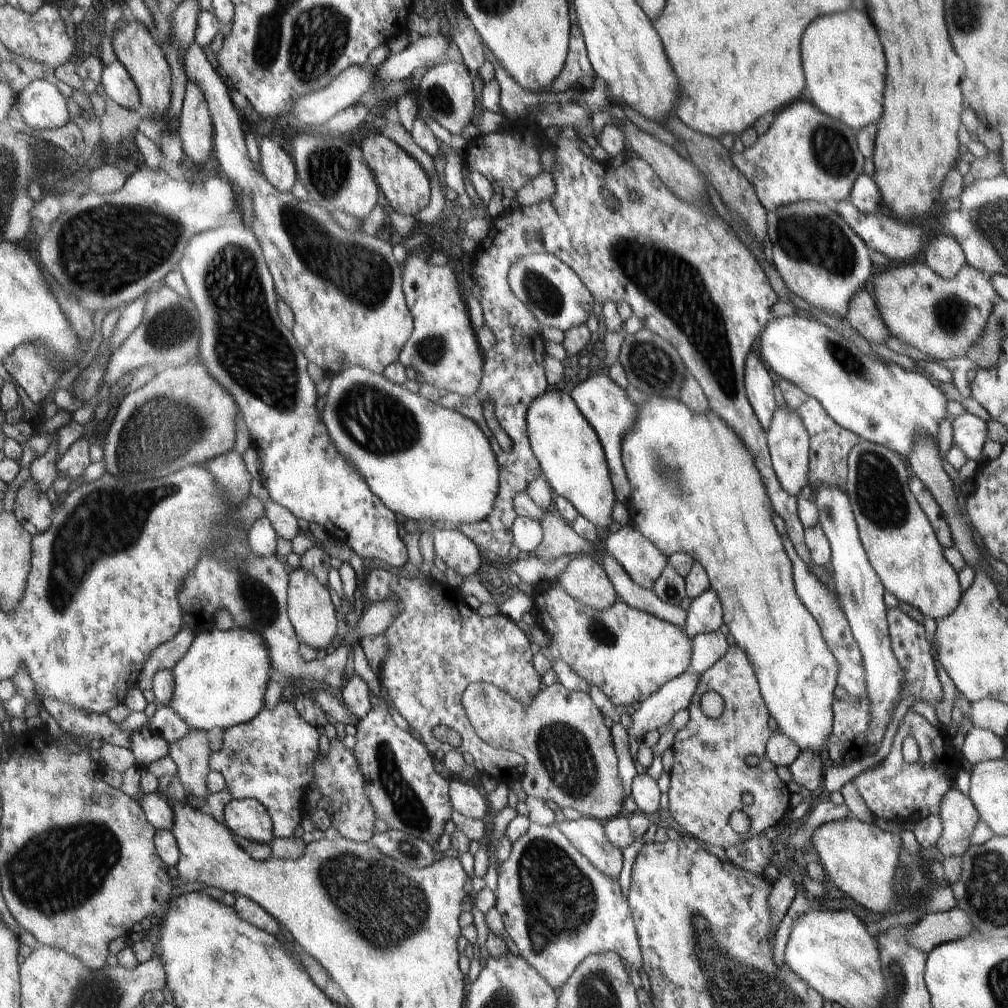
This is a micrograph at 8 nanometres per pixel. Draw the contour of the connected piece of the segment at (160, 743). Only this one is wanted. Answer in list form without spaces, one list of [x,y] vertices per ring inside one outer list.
[[[140,727],[130,732],[131,748],[138,768],[146,768],[152,762],[169,756],[169,742],[158,732]]]

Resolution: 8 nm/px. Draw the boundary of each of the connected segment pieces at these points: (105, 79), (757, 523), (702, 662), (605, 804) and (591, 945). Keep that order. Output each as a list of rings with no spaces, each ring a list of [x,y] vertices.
[[[118,59],[110,66],[104,65],[101,83],[106,95],[116,104],[133,111],[136,111],[142,104],[140,92],[134,80]]]
[[[648,396],[648,400],[638,408],[638,418],[636,424],[630,432],[624,434],[622,438],[621,460],[623,468],[626,471],[626,480],[630,484],[630,503],[627,506],[632,527],[640,534],[644,535],[666,558],[670,558],[673,554],[684,553],[691,556],[696,562],[700,562],[700,566],[704,568],[709,578],[710,590],[716,592],[720,604],[723,608],[724,623],[728,626],[732,636],[734,636],[737,645],[748,656],[748,660],[752,665],[754,674],[756,675],[758,686],[766,702],[766,706],[776,724],[778,731],[788,736],[801,751],[810,750],[814,754],[820,754],[822,750],[826,750],[829,746],[828,736],[832,732],[832,722],[834,722],[832,704],[834,702],[834,688],[836,688],[838,674],[838,662],[822,636],[822,630],[818,626],[816,619],[808,612],[803,602],[798,598],[794,586],[794,578],[792,572],[792,562],[788,558],[787,552],[784,550],[781,536],[776,531],[772,522],[772,513],[774,512],[768,492],[764,488],[764,482],[754,464],[752,454],[746,450],[744,442],[724,424],[722,418],[718,418],[712,410],[708,410],[706,414],[696,414],[690,408],[684,406],[676,398],[658,398],[658,396]]]
[[[720,629],[716,632],[698,634],[698,636],[694,636],[691,640],[692,656],[688,671],[700,677],[710,666],[718,662],[726,654],[729,647],[726,635]]]
[[[556,682],[550,686],[547,686],[546,689],[540,690],[540,692],[538,692],[538,694],[532,698],[532,702],[530,702],[528,706],[524,706],[524,704],[520,704],[520,702],[514,700],[507,693],[507,691],[501,691],[492,683],[472,683],[471,685],[468,685],[468,688],[462,695],[461,705],[464,707],[475,733],[484,742],[487,742],[494,748],[516,751],[518,754],[524,756],[526,766],[523,777],[520,779],[520,783],[524,792],[526,793],[526,796],[536,797],[545,801],[552,800],[552,802],[556,802],[561,809],[573,808],[574,810],[580,812],[582,817],[596,819],[597,821],[601,822],[605,822],[608,819],[614,818],[616,814],[622,811],[623,802],[625,800],[624,786],[622,784],[622,780],[620,780],[617,769],[617,756],[614,746],[612,746],[611,732],[610,729],[604,725],[603,714],[598,710],[598,707],[592,700],[592,697],[587,692],[568,690],[565,686],[562,686],[562,684]]]
[[[530,822],[528,832],[526,832],[522,838],[518,838],[516,842],[511,843],[511,853],[508,860],[505,860],[497,867],[498,882],[495,891],[495,907],[501,914],[506,932],[508,932],[508,936],[512,938],[514,944],[518,947],[519,956],[522,956],[522,958],[524,958],[524,960],[526,960],[526,962],[528,962],[528,964],[530,964],[530,966],[532,966],[532,968],[534,968],[534,970],[536,970],[536,972],[538,972],[538,974],[540,974],[540,976],[544,978],[553,989],[558,991],[560,987],[564,986],[564,983],[570,978],[574,969],[584,960],[584,958],[591,954],[603,952],[611,953],[614,951],[623,958],[629,968],[636,968],[638,971],[642,970],[643,960],[637,930],[634,926],[634,920],[632,918],[627,898],[622,894],[618,880],[608,878],[608,874],[600,872],[600,870],[598,870],[598,868],[596,868],[596,866],[594,866],[594,864],[592,864],[582,852],[580,852],[575,846],[572,846],[572,843],[554,825],[542,826],[541,824]]]

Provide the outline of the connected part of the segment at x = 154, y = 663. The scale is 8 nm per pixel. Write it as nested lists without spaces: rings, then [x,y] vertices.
[[[181,628],[172,640],[158,646],[152,652],[148,662],[144,664],[144,670],[140,672],[138,677],[137,688],[141,691],[150,690],[156,672],[160,672],[160,670],[173,672],[174,666],[188,654],[188,650],[190,650],[195,638],[196,634],[192,630]]]

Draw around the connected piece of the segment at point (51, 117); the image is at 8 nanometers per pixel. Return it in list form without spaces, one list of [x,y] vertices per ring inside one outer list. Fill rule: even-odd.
[[[38,79],[30,81],[18,91],[18,111],[24,122],[34,131],[56,129],[68,124],[66,97],[50,82]]]

